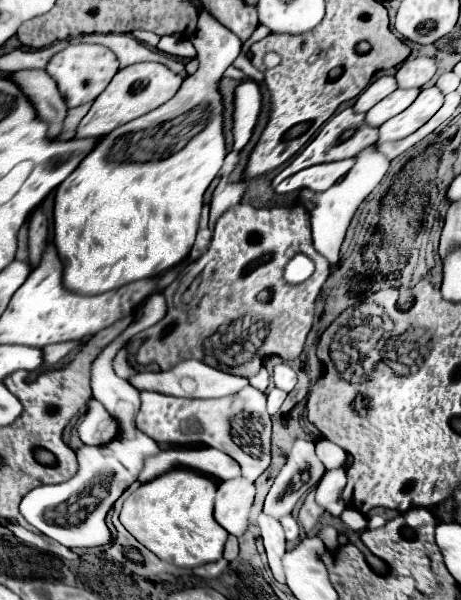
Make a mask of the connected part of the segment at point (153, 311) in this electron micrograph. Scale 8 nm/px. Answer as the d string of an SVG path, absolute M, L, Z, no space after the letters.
M161 293L147 297L141 303L137 311L137 319L131 323L131 327L127 327L127 331L123 331L123 335L119 335L111 345L107 345L93 361L93 367L91 367L92 395L95 395L95 399L99 399L105 405L105 409L119 423L119 437L117 437L119 441L109 441L107 445L101 445L101 447L85 447L85 445L79 447L77 449L79 469L69 481L61 485L39 485L31 489L19 503L19 511L27 519L29 525L33 525L37 531L59 541L61 545L69 549L101 547L111 541L111 533L105 525L105 517L109 509L121 497L121 493L133 481L137 481L137 475L143 469L145 459L159 453L157 443L135 427L135 415L141 405L139 391L128 381L116 376L111 367L111 361L117 355L117 351L123 349L133 335L149 329L163 317L165 317L165 297Z

